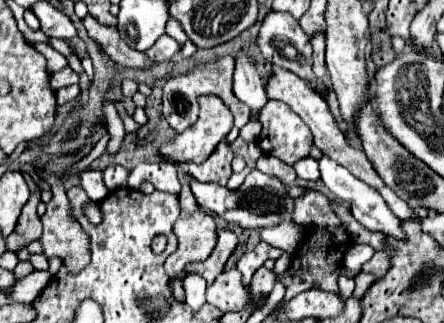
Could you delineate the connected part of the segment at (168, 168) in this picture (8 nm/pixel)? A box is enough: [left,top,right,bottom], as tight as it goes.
[128,161,180,195]

